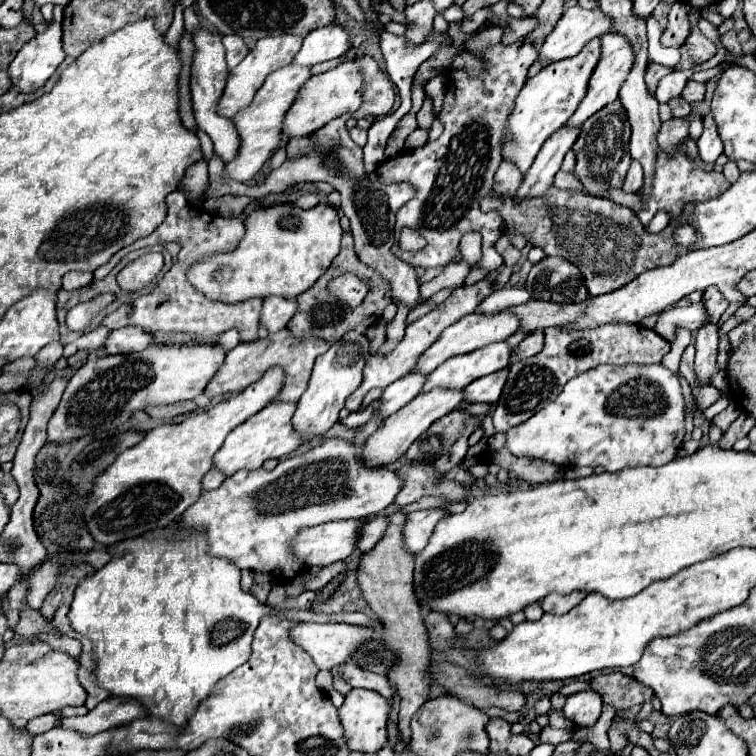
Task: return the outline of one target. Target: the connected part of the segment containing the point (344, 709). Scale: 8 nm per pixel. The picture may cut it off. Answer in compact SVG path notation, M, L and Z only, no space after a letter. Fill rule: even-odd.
M352 688L338 708L348 750L378 752L388 740L388 700L372 690Z

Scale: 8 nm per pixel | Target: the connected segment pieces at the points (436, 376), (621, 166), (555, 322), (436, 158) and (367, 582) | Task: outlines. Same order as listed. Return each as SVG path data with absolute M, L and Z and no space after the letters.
M494 342L472 354L450 358L442 366L438 366L432 374L428 374L420 392L428 392L434 388L456 388L456 390L466 388L468 382L474 382L476 378L506 368L510 352L512 350L508 348L506 342Z
M616 98L616 102L610 102L608 106L604 106L604 110L596 112L592 118L584 122L582 132L574 142L572 150L576 152L574 174L580 178L588 194L600 194L610 188L622 188L626 170L630 166L628 140L630 140L630 124L620 98Z
M530 300L520 306L512 306L510 310L518 316L520 328L526 332L534 332L538 328L562 326L566 322L574 322L586 308L586 300L578 304L554 304L542 300Z
M524 36L514 44L496 44L482 52L470 54L484 62L484 70L480 76L472 76L466 70L448 72L446 96L442 110L438 112L438 120L444 124L440 138L406 154L408 160L400 160L400 156L396 156L382 162L376 170L378 182L406 182L416 190L414 198L396 213L394 232L400 234L402 228L414 228L426 238L428 246L412 254L402 252L398 246L392 250L400 260L414 268L438 268L448 262L460 262L458 242L462 234L470 230L478 230L482 234L484 256L476 266L480 266L484 272L494 272L502 266L502 256L494 250L494 242L504 230L502 216L498 212L482 214L478 204L486 194L494 192L494 174L502 162L500 148L504 126L512 112L516 94L526 82L528 68L538 58L538 50Z
M392 512L388 514L388 528L382 536L382 540L362 554L360 566L358 566L358 584L362 590L364 600L368 606L376 612L376 616L382 620L382 640L388 644L390 650L396 650L398 662L388 672L390 682L398 688L398 694L402 698L400 702L400 714L398 714L398 728L406 742L410 742L410 720L414 712L428 700L428 666L430 666L430 650L428 650L428 632L420 618L420 606L414 596L412 588L412 554L404 552L402 546L402 526L404 526L406 514Z

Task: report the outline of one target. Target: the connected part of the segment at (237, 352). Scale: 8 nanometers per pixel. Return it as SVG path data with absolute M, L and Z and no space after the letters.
M280 330L276 334L270 334L266 340L256 340L256 342L242 342L234 350L230 350L224 358L224 366L220 366L220 372L212 376L212 382L208 382L204 394L238 394L246 390L252 382L260 380L262 374L274 366L280 366L284 370L284 388L272 402L298 402L300 396L304 394L310 372L314 366L314 360L324 354L330 348L330 342L312 338L312 340L298 340L294 338L288 330Z

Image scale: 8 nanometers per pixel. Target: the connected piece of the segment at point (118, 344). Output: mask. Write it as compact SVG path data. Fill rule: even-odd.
M126 326L126 328L118 328L112 330L104 342L106 354L130 354L130 352L140 352L144 348L148 348L152 342L150 334L146 330L140 330L136 326Z

